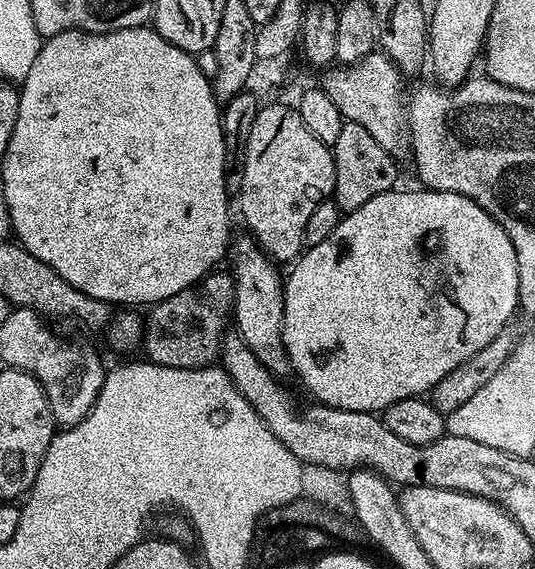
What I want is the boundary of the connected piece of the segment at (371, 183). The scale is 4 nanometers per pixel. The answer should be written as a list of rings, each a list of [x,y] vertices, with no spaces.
[[[344,121],[333,147],[335,156],[335,192],[333,201],[340,211],[350,212],[369,204],[373,196],[396,189],[399,170],[395,167],[395,154],[381,148],[365,128],[356,122]]]

